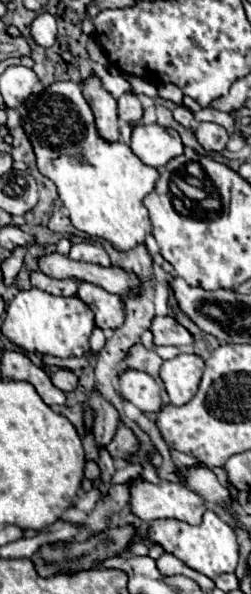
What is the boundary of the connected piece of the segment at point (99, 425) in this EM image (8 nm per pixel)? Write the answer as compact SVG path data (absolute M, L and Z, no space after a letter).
M92 391L90 399L88 399L88 407L94 413L90 433L94 435L94 441L96 441L96 447L98 447L98 453L100 453L98 465L100 465L100 469L106 469L106 463L110 465L110 461L112 461L106 445L112 441L112 437L116 433L116 427L118 427L118 421L120 421L118 411L98 391Z

